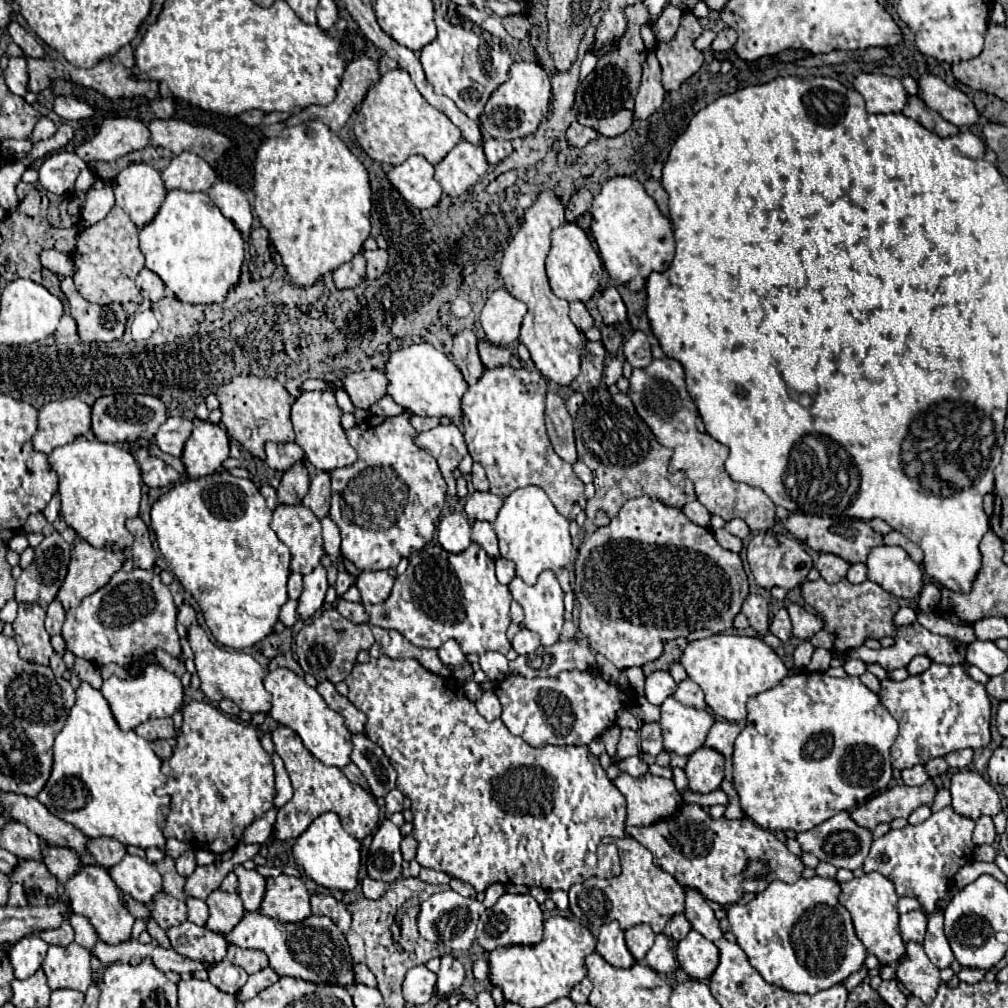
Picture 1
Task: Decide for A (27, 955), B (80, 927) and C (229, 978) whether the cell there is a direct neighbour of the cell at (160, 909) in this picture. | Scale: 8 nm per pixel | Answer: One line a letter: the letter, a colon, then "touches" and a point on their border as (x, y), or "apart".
A: apart
B: apart
C: apart

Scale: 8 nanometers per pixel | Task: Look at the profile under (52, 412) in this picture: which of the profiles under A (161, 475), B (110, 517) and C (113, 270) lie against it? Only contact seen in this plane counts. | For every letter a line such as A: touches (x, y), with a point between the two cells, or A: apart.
A: apart
B: touches (67, 443)
C: apart

